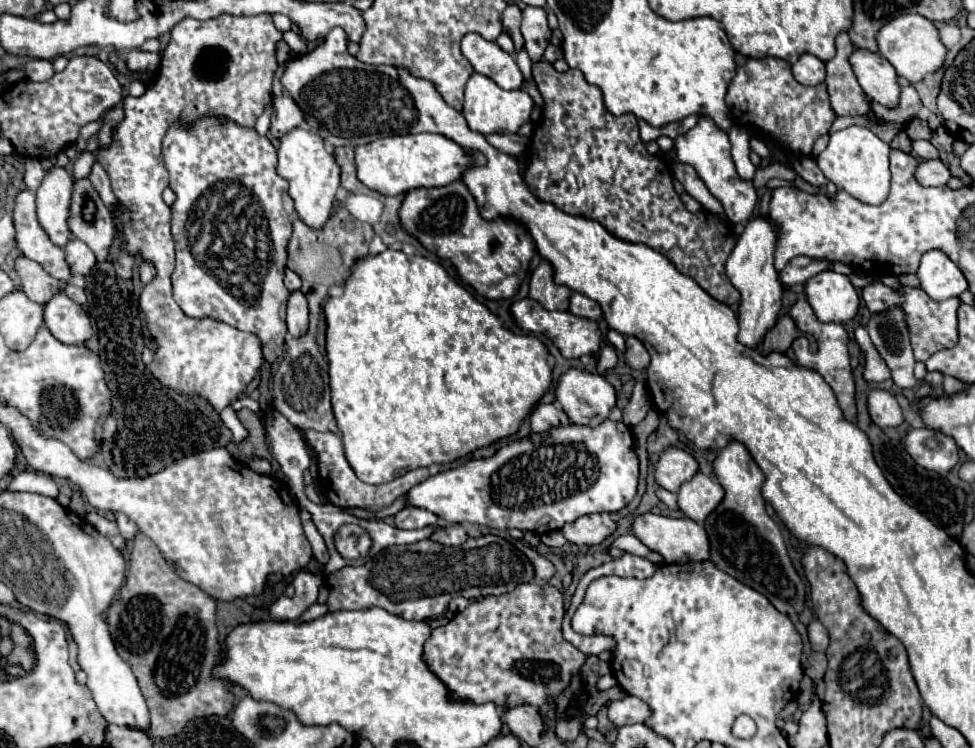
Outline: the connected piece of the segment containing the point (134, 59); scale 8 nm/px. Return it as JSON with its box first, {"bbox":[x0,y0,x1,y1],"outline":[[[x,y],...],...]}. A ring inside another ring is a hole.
{"bbox":[127,49,159,73],"outline":[[[133,49],[127,55],[127,67],[129,67],[129,71],[135,71],[135,73],[141,73],[147,69],[157,69],[159,67],[159,55]]]}

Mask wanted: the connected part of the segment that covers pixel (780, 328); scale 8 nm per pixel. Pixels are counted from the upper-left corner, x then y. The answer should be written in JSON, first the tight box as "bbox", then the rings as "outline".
{"bbox":[761,315,801,355],"outline":[[[785,315],[783,319],[777,321],[777,325],[769,331],[769,335],[765,335],[763,345],[761,345],[761,353],[763,355],[769,355],[769,353],[787,353],[787,349],[799,337],[801,337],[801,333],[797,331],[797,327],[793,327],[793,321]]]}

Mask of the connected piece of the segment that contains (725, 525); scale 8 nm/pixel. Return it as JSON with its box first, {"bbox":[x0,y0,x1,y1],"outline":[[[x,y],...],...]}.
{"bbox":[703,441,805,617],"outline":[[[729,441],[727,447],[717,451],[713,473],[725,489],[725,497],[703,523],[711,545],[709,561],[743,585],[765,595],[777,611],[789,617],[799,615],[805,607],[805,585],[793,569],[777,523],[765,511],[765,501],[761,497],[761,485],[765,481],[763,471],[743,443]]]}

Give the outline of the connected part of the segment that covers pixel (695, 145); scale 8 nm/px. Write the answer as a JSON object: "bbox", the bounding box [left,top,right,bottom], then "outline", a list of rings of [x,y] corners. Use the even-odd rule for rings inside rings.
{"bbox":[675,117,757,223],"outline":[[[701,117],[693,129],[689,129],[683,135],[677,135],[677,139],[675,139],[675,157],[677,157],[679,163],[691,165],[697,171],[699,179],[707,185],[709,193],[715,199],[721,201],[721,205],[723,205],[729,221],[733,221],[733,223],[745,223],[755,213],[757,191],[755,191],[755,187],[753,187],[751,181],[739,179],[739,175],[735,171],[735,165],[733,165],[733,159],[731,159],[729,137],[727,137],[727,133],[723,133],[713,123],[713,119]]]}

